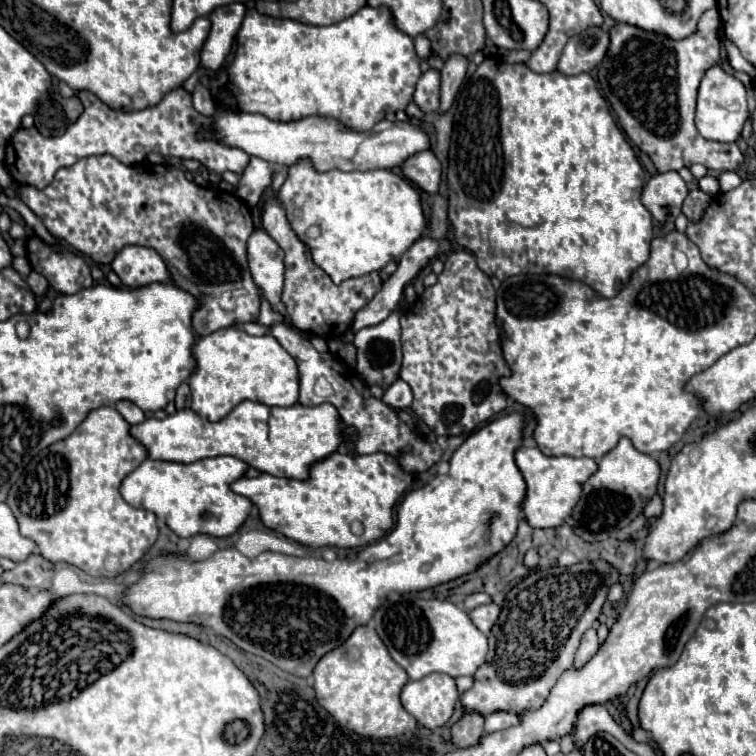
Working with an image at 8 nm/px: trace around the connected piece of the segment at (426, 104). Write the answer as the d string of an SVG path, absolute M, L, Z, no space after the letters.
M427 70L417 86L415 86L415 94L413 94L413 102L425 112L431 114L439 108L439 72L437 70Z

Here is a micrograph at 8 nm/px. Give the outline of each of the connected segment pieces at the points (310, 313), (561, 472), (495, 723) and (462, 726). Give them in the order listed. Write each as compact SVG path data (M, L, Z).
M269 200L265 202L263 208L263 228L265 232L283 248L285 252L285 288L283 288L283 304L287 310L287 316L291 320L291 324L303 332L309 332L311 336L319 336L325 340L331 338L339 338L345 332L351 330L355 312L361 310L361 306L365 306L381 288L381 278L377 272L371 272L367 276L359 276L359 278L351 278L345 280L343 284L335 286L331 282L331 278L313 264L309 248L295 236L295 232L291 230L287 218L285 218L285 210L275 202Z
M521 446L515 452L515 462L525 478L527 492L521 504L521 510L533 528L555 528L561 526L563 520L571 514L573 506L579 500L583 482L597 470L595 460L591 458L571 458L571 456L545 456L539 448Z
M491 712L485 716L485 732L491 734L491 732L497 732L497 730L503 730L503 728L509 728L513 724L517 724L519 718L515 714L509 714L509 712Z
M463 712L463 716L451 726L451 742L459 748L477 744L481 736L483 736L483 716L479 712Z

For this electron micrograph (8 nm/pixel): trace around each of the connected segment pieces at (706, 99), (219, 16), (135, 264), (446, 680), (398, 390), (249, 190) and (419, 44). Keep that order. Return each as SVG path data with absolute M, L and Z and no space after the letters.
M719 64L707 70L705 78L701 80L699 86L699 96L697 96L697 114L695 114L695 126L699 134L707 140L715 142L735 142L741 136L741 128L749 118L749 108L747 108L747 90L745 86L725 74Z
M227 4L223 8L217 8L207 18L211 20L209 36L201 48L201 66L209 70L219 70L219 66L225 62L225 56L231 50L233 38L239 30L239 24L245 16L245 4Z
M125 246L111 262L111 268L129 288L171 280L161 256L153 248L145 246Z
M429 674L421 680L409 680L401 690L401 704L403 708L425 728L439 728L449 722L455 710L455 702L459 698L455 680L447 674Z
M401 378L395 380L395 384L391 384L387 388L387 392L383 394L383 402L395 410L403 410L403 408L409 408L411 402L413 402L413 392L409 388L407 382L403 382Z
M253 156L245 172L241 174L237 196L243 198L249 206L255 206L261 200L263 192L271 186L271 180L273 180L271 164L267 160Z
M423 34L415 38L415 52L417 52L417 56L419 56L421 60L429 58L429 54L431 54L431 44L429 44L429 40L427 40Z

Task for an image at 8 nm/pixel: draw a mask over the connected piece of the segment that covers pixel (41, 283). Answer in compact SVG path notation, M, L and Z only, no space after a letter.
M35 270L25 278L25 282L27 282L27 286L29 286L37 296L43 296L43 294L47 292L47 288L49 288L49 282L47 282L39 272L35 272Z

